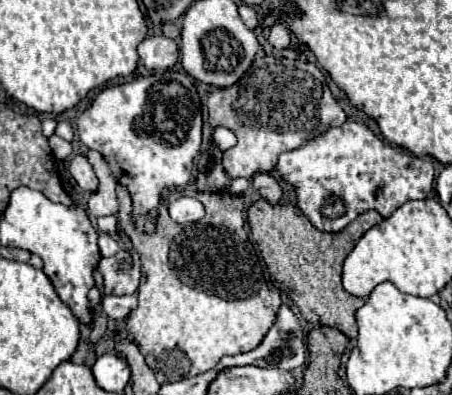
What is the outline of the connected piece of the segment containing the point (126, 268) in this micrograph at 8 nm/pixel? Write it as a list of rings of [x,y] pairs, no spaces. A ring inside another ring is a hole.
[[[121,250],[109,258],[101,258],[99,270],[105,278],[105,294],[135,294],[141,280],[141,268],[133,264],[129,252]]]

